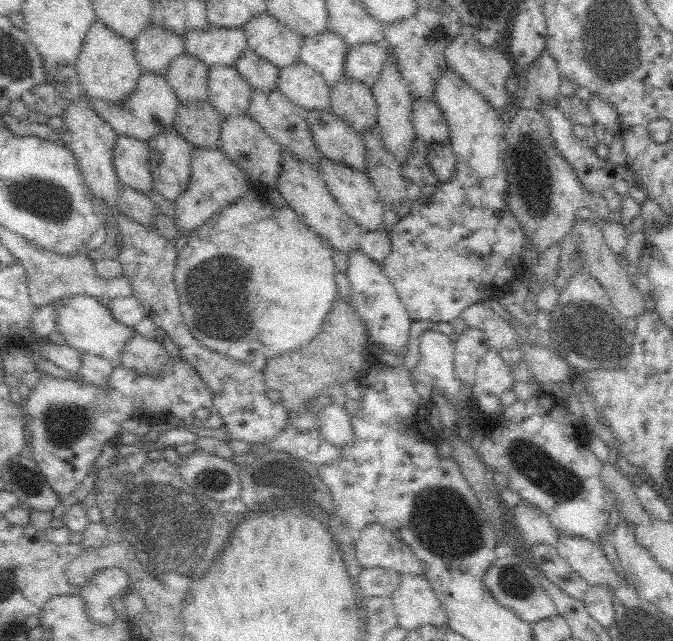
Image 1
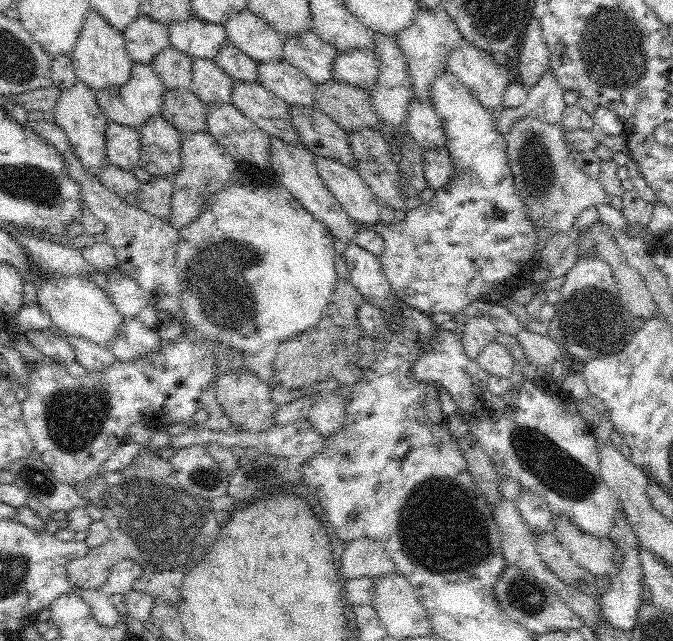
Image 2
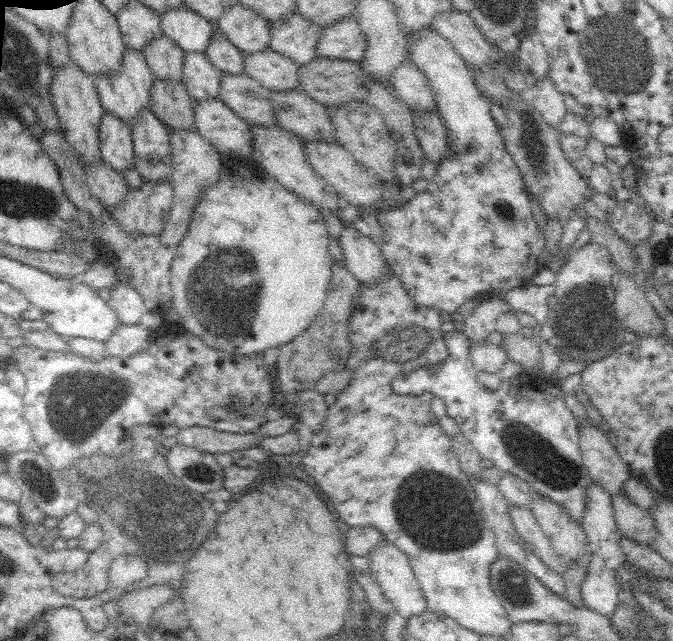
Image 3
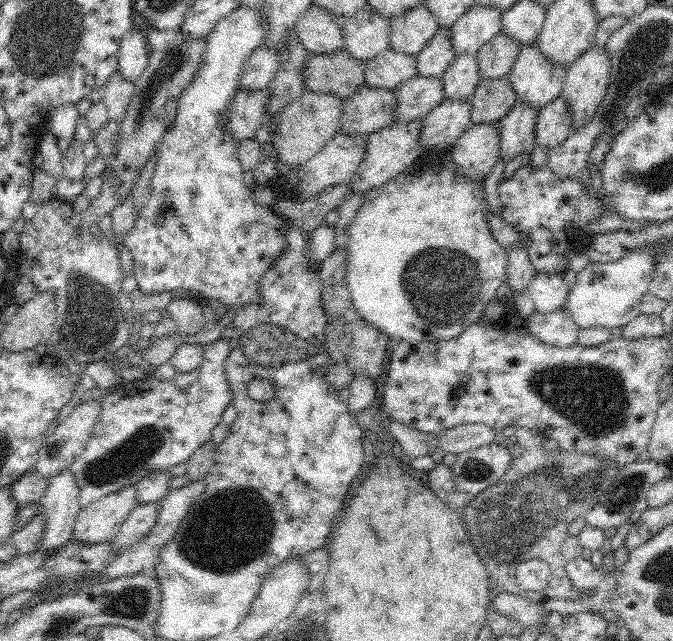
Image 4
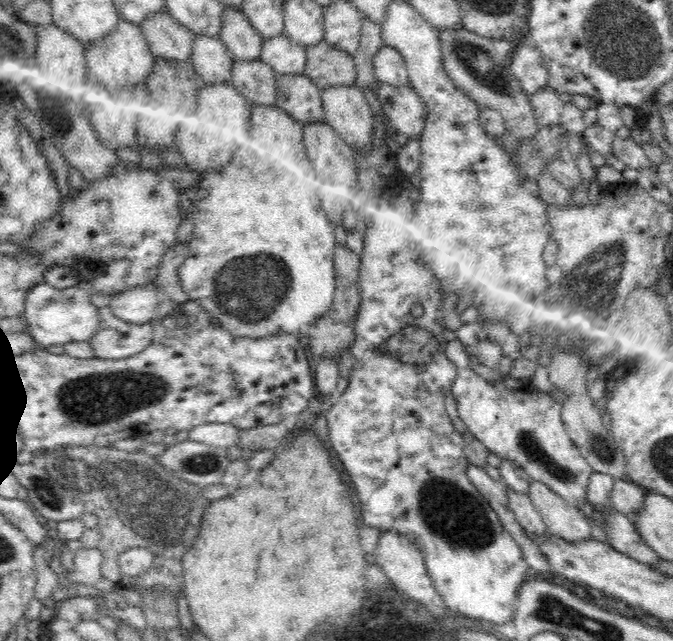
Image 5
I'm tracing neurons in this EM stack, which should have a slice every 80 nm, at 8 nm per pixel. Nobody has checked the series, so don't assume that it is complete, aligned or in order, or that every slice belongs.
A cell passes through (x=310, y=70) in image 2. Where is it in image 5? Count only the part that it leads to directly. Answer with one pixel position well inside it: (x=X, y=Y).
(x=305, y=23)

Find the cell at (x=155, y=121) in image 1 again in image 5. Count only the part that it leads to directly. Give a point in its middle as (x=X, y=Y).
(x=125, y=59)

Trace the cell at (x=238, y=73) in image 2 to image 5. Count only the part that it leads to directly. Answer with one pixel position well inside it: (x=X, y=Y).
(x=244, y=44)

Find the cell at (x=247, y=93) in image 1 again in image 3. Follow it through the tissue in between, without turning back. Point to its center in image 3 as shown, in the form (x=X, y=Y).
(x=201, y=78)

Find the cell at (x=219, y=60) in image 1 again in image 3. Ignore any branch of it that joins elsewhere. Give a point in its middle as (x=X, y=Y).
(x=189, y=31)

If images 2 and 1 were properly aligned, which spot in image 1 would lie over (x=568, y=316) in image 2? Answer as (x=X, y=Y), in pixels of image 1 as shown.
(x=561, y=322)

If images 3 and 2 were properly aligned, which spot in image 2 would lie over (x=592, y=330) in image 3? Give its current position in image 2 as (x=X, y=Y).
(x=598, y=323)

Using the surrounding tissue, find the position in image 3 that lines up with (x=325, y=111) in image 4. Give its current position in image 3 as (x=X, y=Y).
(x=339, y=110)

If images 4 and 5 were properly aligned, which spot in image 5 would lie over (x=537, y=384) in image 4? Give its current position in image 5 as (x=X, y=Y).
(x=146, y=392)

